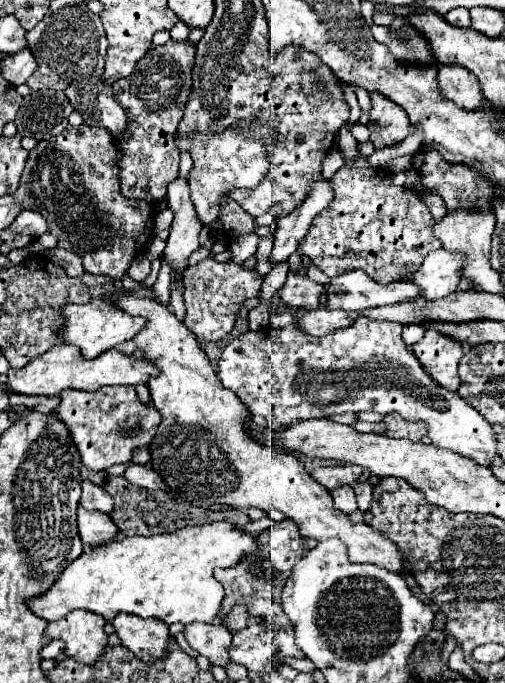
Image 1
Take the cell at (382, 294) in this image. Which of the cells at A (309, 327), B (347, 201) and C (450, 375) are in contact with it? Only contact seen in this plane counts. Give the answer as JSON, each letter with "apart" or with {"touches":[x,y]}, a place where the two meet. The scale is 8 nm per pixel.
{"A":{"touches":[336,309]},"B":{"touches":[367,276]},"C":"apart"}

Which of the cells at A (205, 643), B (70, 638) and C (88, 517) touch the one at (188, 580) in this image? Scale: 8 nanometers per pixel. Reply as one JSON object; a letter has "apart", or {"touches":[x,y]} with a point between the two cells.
{"A":{"touches":[198,621]},"B":{"touches":[83,610]},"C":{"touches":[98,544]}}

